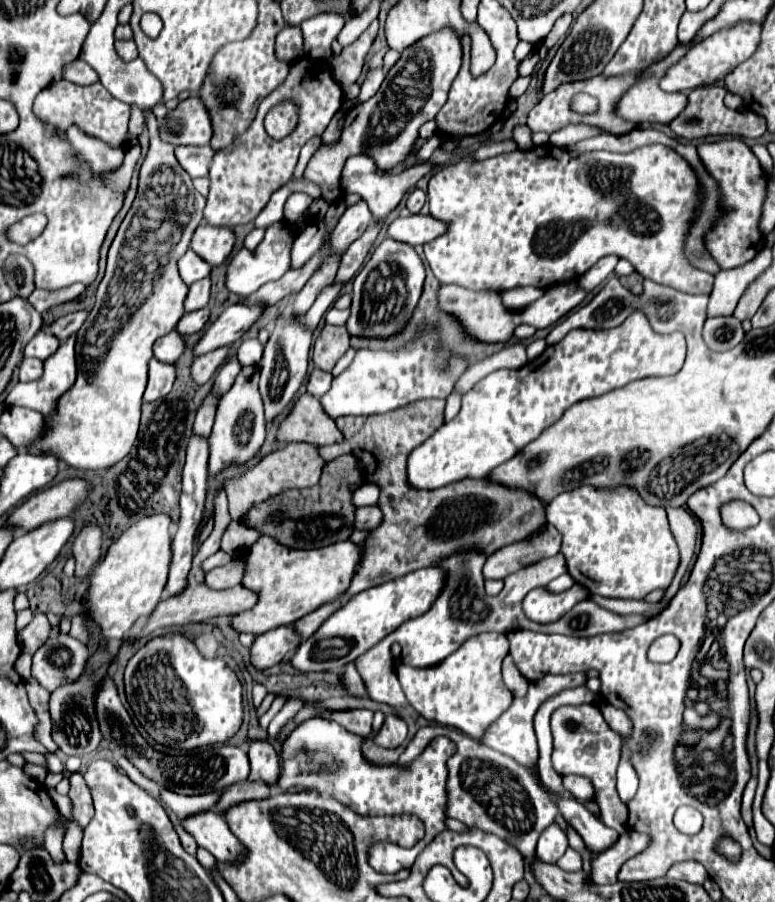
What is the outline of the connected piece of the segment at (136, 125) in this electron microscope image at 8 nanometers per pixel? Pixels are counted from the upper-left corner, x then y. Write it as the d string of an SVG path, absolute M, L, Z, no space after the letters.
M131 109L131 121L129 121L129 131L131 131L131 135L133 135L133 141L135 143L139 143L139 135L141 135L141 131L145 129L145 115L143 115L143 111L139 111L139 109Z

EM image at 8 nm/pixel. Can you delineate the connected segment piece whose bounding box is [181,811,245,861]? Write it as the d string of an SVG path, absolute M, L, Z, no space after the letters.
M201 811L181 819L181 827L197 841L199 847L207 849L219 861L233 861L243 855L243 847L237 837L229 831L225 819L215 811Z

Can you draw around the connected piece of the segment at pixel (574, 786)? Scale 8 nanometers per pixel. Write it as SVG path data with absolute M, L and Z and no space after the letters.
M563 777L563 787L581 799L593 799L593 787L585 777Z

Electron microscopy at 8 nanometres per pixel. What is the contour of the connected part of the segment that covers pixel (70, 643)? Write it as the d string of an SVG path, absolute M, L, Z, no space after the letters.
M69 633L51 635L43 649L37 649L33 655L31 675L45 687L49 693L67 681L75 681L85 667L89 657L87 647L73 639Z

